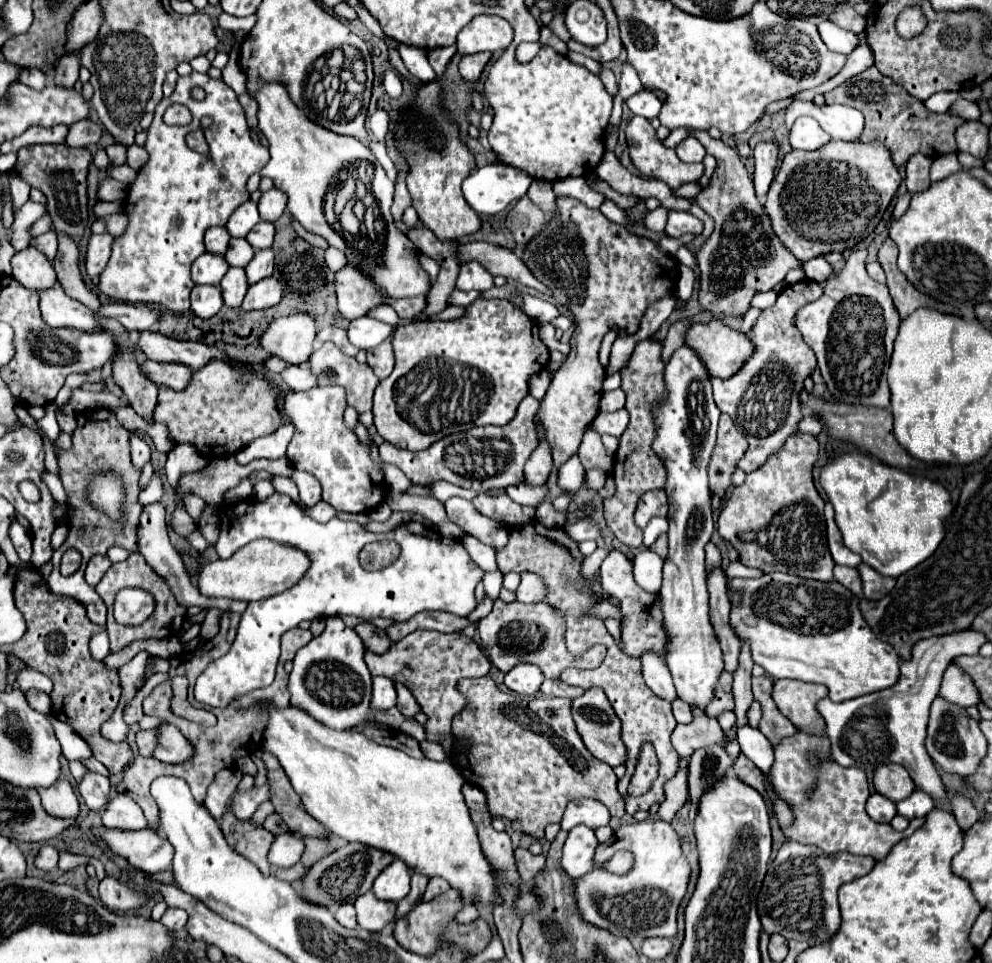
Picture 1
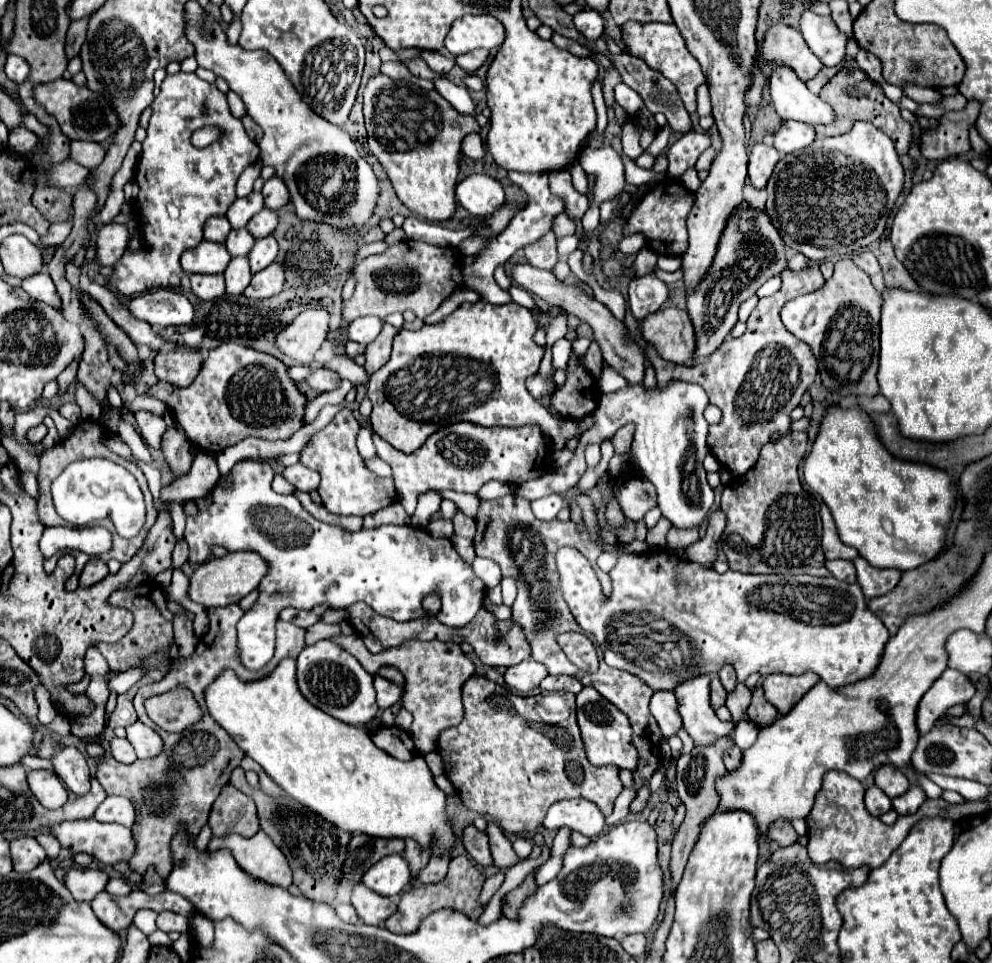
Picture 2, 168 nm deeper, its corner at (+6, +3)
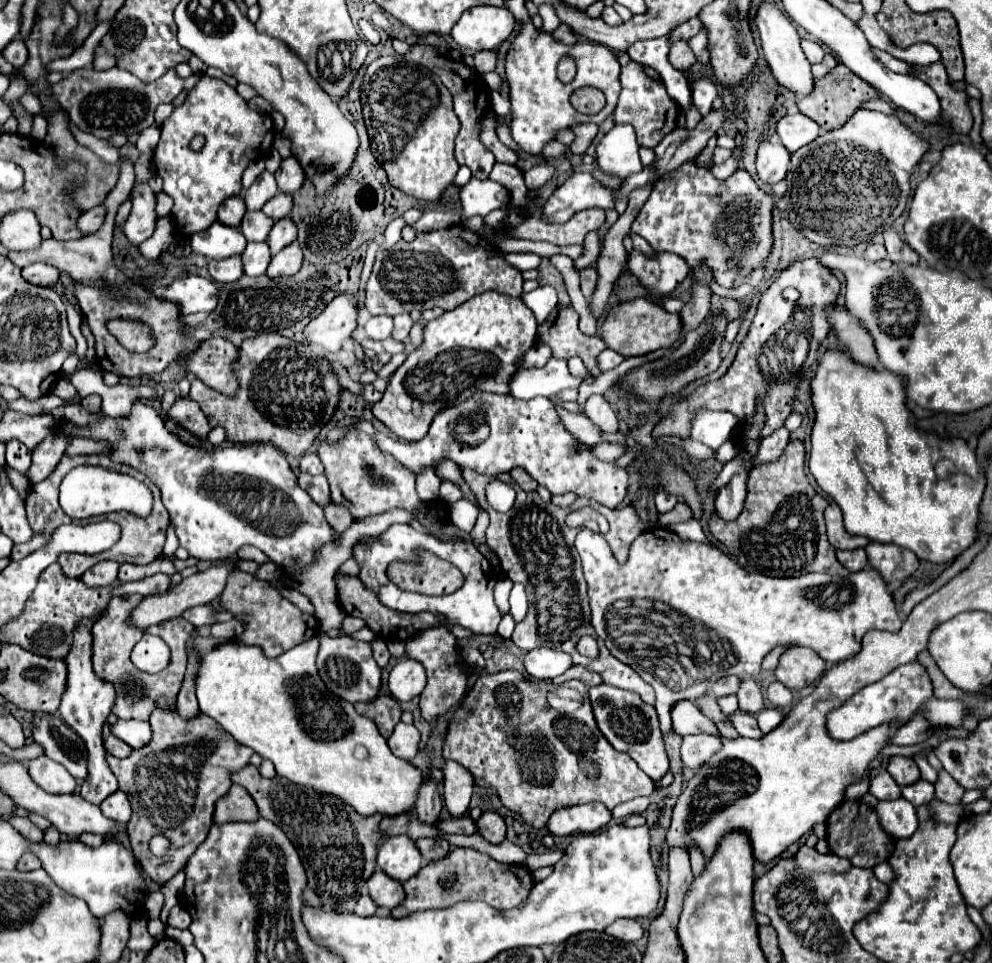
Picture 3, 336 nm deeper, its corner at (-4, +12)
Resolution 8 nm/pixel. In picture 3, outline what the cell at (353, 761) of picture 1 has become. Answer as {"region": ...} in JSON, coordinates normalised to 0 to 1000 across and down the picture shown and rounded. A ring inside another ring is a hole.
{"region":[[[197,659],[195,674],[201,682],[197,701],[201,736],[217,747],[237,769],[271,788],[279,805],[293,809],[293,813],[340,826],[354,834],[362,846],[402,846],[402,842],[418,838],[420,821],[426,815],[424,801],[398,786],[378,751],[328,713],[318,691],[320,661],[277,684],[267,682],[261,672],[213,659]],[[326,734],[334,734],[334,745],[330,747],[334,755],[324,759],[328,763],[318,765],[303,751],[320,751],[320,738]]]}

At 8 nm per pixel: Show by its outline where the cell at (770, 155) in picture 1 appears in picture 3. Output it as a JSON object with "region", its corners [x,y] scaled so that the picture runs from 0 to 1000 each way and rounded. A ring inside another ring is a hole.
{"region":[[[769,146],[763,157],[763,182],[769,190],[781,192],[795,178],[795,157],[787,148]]]}

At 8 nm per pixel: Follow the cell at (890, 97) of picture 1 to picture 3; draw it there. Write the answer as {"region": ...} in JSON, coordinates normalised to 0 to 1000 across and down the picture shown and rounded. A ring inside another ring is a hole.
{"region":[[[844,67],[840,74],[836,74],[832,80],[820,82],[820,94],[811,101],[805,103],[805,115],[809,119],[814,119],[816,124],[820,124],[828,134],[832,136],[840,136],[844,132],[848,132],[864,113],[870,105],[882,103],[884,97],[880,94],[880,90],[876,86],[872,86],[870,82],[866,82],[862,76],[858,76],[854,70]]]}

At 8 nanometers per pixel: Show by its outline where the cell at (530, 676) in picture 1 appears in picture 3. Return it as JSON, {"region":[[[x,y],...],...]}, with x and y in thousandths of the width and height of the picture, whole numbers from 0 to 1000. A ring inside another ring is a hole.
{"region":[[[537,674],[529,680],[529,695],[539,705],[557,705],[576,691],[576,680],[559,674]]]}

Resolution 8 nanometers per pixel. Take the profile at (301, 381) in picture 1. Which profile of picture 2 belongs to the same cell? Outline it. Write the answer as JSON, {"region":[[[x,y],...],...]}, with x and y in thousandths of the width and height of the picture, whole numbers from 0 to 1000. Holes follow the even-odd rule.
{"region":[[[320,382],[320,384],[314,384],[314,388],[309,390],[307,397],[320,407],[330,407],[330,405],[336,405],[338,401],[342,401],[344,395],[342,395],[340,386],[328,384],[328,382]]]}

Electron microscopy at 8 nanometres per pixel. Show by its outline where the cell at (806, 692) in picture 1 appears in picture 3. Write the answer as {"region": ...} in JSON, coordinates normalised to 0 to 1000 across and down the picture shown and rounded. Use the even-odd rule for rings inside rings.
{"region":[[[797,672],[793,674],[781,695],[783,707],[793,715],[811,715],[822,709],[832,699],[832,686],[816,672]]]}

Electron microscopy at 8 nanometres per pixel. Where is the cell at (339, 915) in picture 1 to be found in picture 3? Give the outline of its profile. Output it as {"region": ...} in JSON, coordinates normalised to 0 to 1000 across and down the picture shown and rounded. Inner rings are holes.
{"region":[[[366,927],[364,934],[360,936],[358,948],[360,948],[362,952],[374,952],[374,950],[378,950],[378,946],[380,946],[380,940],[376,938],[376,934],[374,934],[370,927]]]}

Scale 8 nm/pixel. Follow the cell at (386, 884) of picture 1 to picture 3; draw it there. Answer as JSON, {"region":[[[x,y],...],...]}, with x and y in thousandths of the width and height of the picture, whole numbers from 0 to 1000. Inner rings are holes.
{"region":[[[398,867],[398,869],[390,869],[390,873],[386,873],[386,877],[382,880],[380,898],[392,911],[406,917],[424,902],[426,890],[418,873],[414,873],[410,867]]]}

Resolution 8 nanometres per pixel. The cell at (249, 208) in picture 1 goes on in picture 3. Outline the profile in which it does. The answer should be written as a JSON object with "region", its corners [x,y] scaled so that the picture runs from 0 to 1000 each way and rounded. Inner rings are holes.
{"region":[[[265,178],[265,180],[259,184],[259,188],[247,198],[249,217],[251,217],[251,219],[263,217],[279,198],[281,198],[281,196],[279,196],[279,190],[277,190],[275,180]]]}

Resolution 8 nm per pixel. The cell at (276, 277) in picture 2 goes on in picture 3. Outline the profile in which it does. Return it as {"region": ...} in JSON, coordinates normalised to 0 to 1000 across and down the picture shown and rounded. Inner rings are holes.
{"region":[[[295,250],[289,259],[281,261],[281,265],[277,265],[269,277],[269,286],[273,288],[283,288],[283,286],[297,286],[303,277],[305,271],[305,261],[303,254],[299,250]]]}

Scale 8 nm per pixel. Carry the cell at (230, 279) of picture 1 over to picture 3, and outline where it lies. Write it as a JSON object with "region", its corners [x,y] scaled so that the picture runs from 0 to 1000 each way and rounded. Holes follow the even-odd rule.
{"region":[[[249,252],[247,261],[245,261],[245,279],[247,286],[265,286],[269,281],[269,275],[273,271],[273,261],[271,254],[265,252]]]}

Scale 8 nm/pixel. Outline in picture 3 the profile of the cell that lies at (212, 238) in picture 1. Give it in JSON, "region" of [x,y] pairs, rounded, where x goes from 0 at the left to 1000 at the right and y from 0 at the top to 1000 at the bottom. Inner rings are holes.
{"region":[[[241,202],[231,205],[231,207],[227,207],[227,209],[223,211],[223,215],[221,215],[221,229],[223,229],[225,234],[231,234],[231,236],[241,236],[247,219],[249,219],[249,217],[247,217],[245,205],[241,205]]]}

